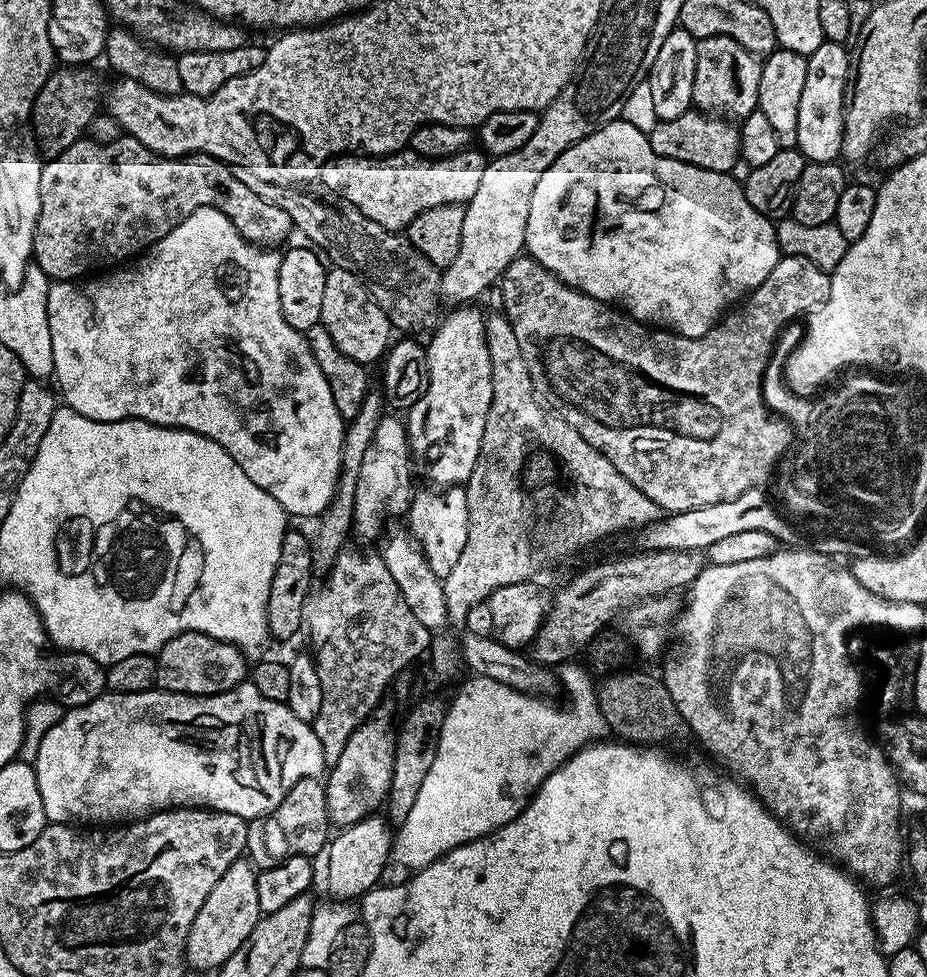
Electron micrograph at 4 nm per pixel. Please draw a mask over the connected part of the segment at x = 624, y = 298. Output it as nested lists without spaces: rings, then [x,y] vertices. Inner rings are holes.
[[[623,118],[612,120],[594,134],[582,138],[577,144],[567,148],[548,167],[546,174],[538,178],[538,186],[534,186],[534,198],[530,198],[530,218],[526,222],[524,247],[527,255],[533,256],[539,264],[546,266],[546,270],[553,272],[571,288],[577,288],[587,296],[593,296],[606,304],[615,305],[641,324],[659,326],[686,338],[702,338],[708,333],[741,297],[753,292],[762,282],[766,282],[766,274],[774,270],[782,255],[776,241],[773,221],[758,214],[758,210],[754,210],[754,206],[746,202],[743,187],[733,181],[730,175],[702,170],[698,166],[690,166],[674,158],[662,158],[654,154],[648,141],[648,133],[638,130],[638,126],[630,126],[630,122],[626,122]]]

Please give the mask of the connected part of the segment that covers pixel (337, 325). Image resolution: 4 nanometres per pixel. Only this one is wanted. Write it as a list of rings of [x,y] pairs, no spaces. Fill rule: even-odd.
[[[329,267],[326,291],[322,293],[320,323],[326,326],[326,330],[330,330],[334,346],[338,346],[346,358],[354,358],[354,362],[372,366],[376,359],[377,363],[387,353],[393,343],[394,329],[386,308],[384,312],[383,306],[368,291],[369,285],[350,270]]]

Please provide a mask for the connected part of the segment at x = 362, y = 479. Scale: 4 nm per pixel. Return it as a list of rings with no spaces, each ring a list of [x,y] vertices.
[[[391,414],[381,416],[378,430],[374,430],[374,438],[370,438],[366,458],[362,458],[362,470],[358,474],[358,486],[354,494],[352,523],[355,531],[360,531],[368,540],[374,539],[383,530],[387,516],[403,517],[412,506],[414,487],[412,460],[408,452],[410,441],[405,421]]]

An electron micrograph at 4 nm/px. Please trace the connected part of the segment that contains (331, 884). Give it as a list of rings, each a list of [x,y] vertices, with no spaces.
[[[373,814],[364,820],[341,827],[331,837],[328,856],[328,896],[340,902],[356,902],[365,892],[381,883],[380,875],[390,864],[393,829],[383,815]]]

